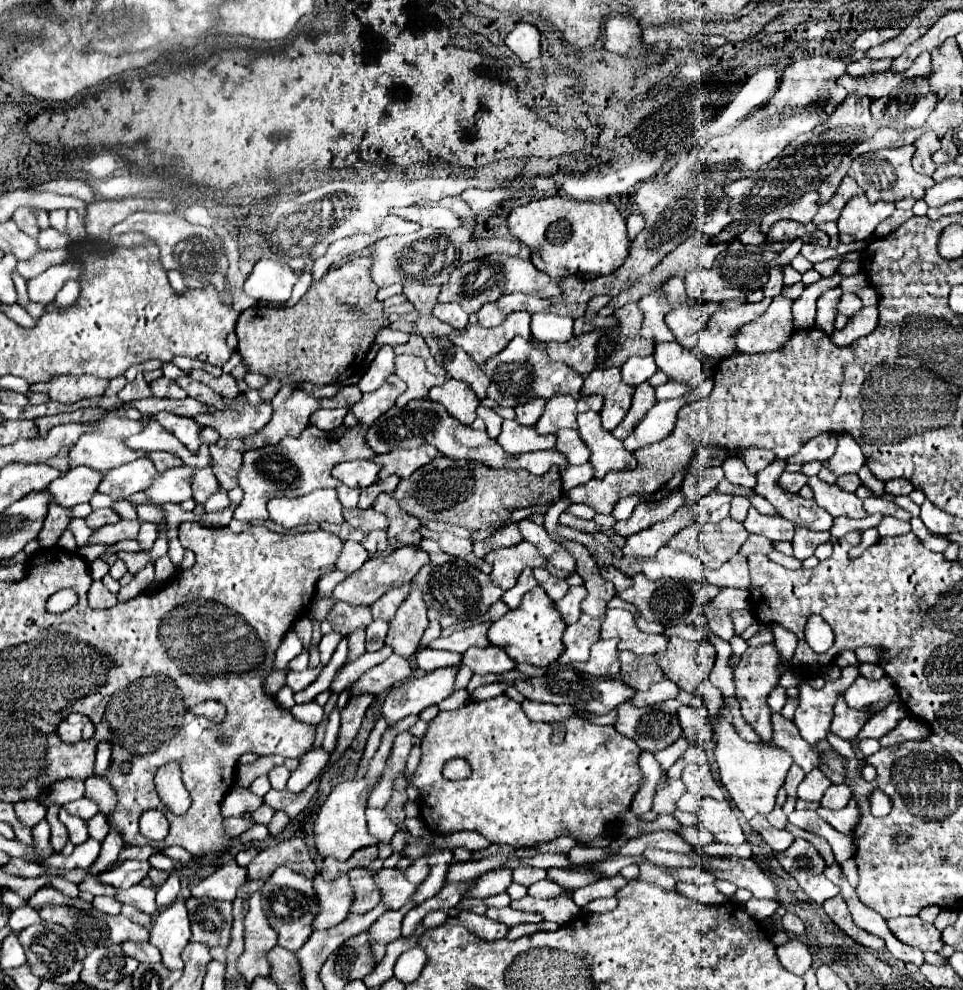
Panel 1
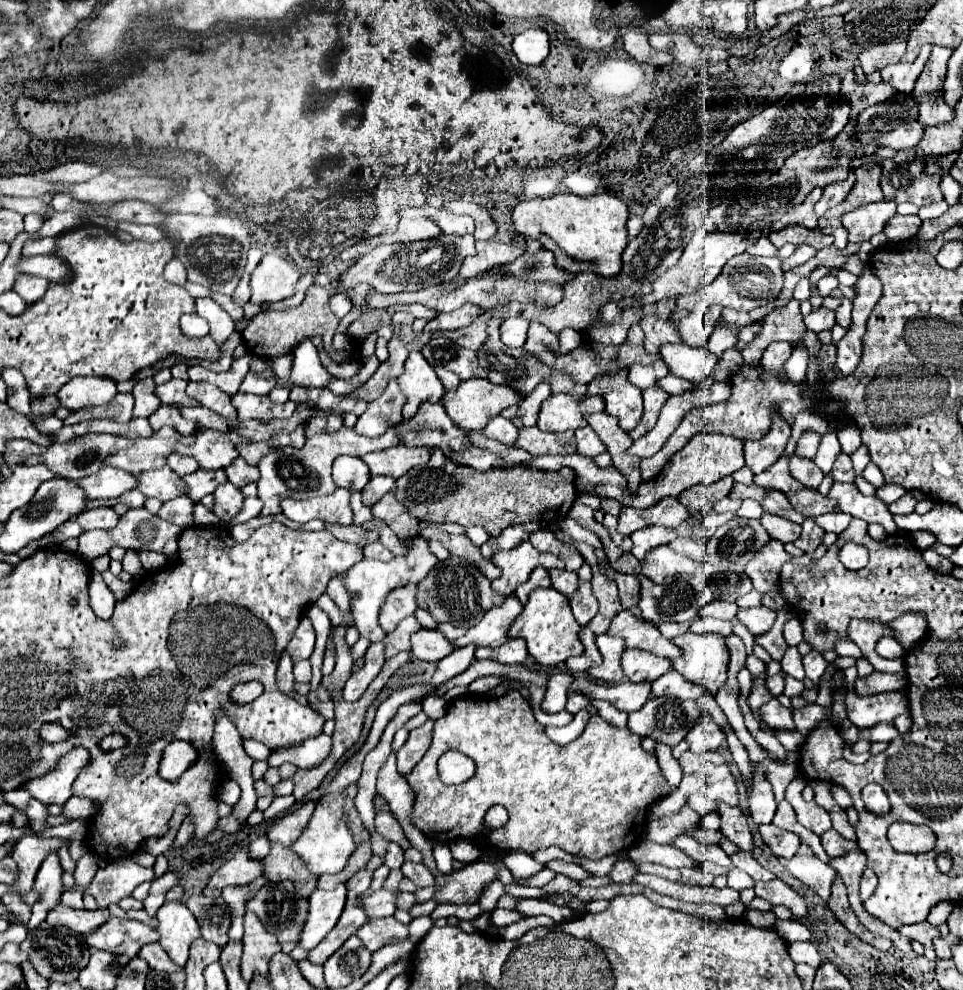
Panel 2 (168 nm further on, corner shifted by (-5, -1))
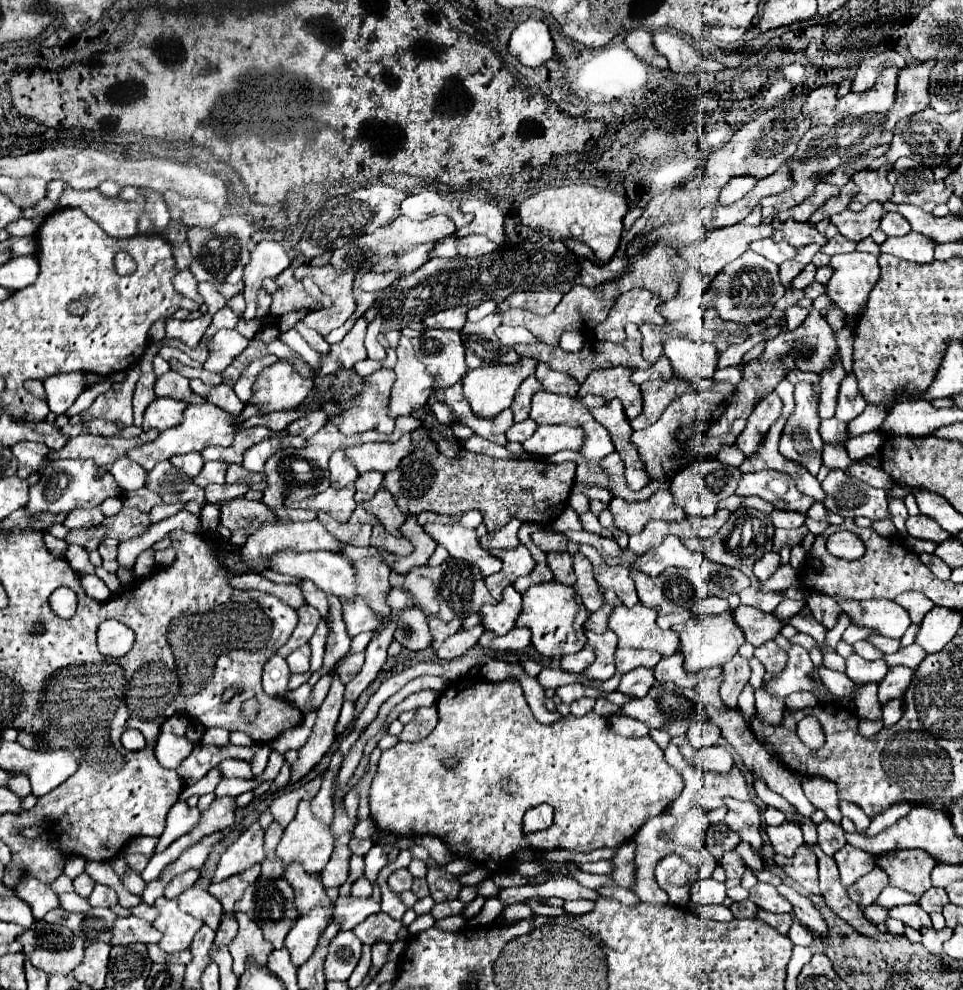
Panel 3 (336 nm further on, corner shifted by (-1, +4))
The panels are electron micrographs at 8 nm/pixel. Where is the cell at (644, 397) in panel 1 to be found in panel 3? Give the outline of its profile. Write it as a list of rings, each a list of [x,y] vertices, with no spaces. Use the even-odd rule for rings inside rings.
[[[672,377],[670,381],[662,381],[662,379],[646,381],[640,385],[640,389],[642,389],[642,399],[644,399],[644,409],[636,419],[630,421],[630,427],[634,431],[656,423],[670,401],[674,401],[682,393],[692,391],[692,387],[686,381],[680,381],[676,377]]]

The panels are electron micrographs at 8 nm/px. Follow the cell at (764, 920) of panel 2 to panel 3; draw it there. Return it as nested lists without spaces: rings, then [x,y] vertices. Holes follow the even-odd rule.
[[[750,899],[748,901],[740,901],[740,903],[732,903],[730,911],[734,913],[736,919],[746,919],[746,917],[756,917],[758,913],[758,905],[752,903]]]

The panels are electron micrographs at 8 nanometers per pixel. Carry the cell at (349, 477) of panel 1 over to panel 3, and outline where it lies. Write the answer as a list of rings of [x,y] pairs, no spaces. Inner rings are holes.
[[[338,449],[330,457],[330,477],[332,477],[332,487],[346,487],[348,483],[354,483],[358,477],[358,471],[352,461],[346,457],[344,449]]]

